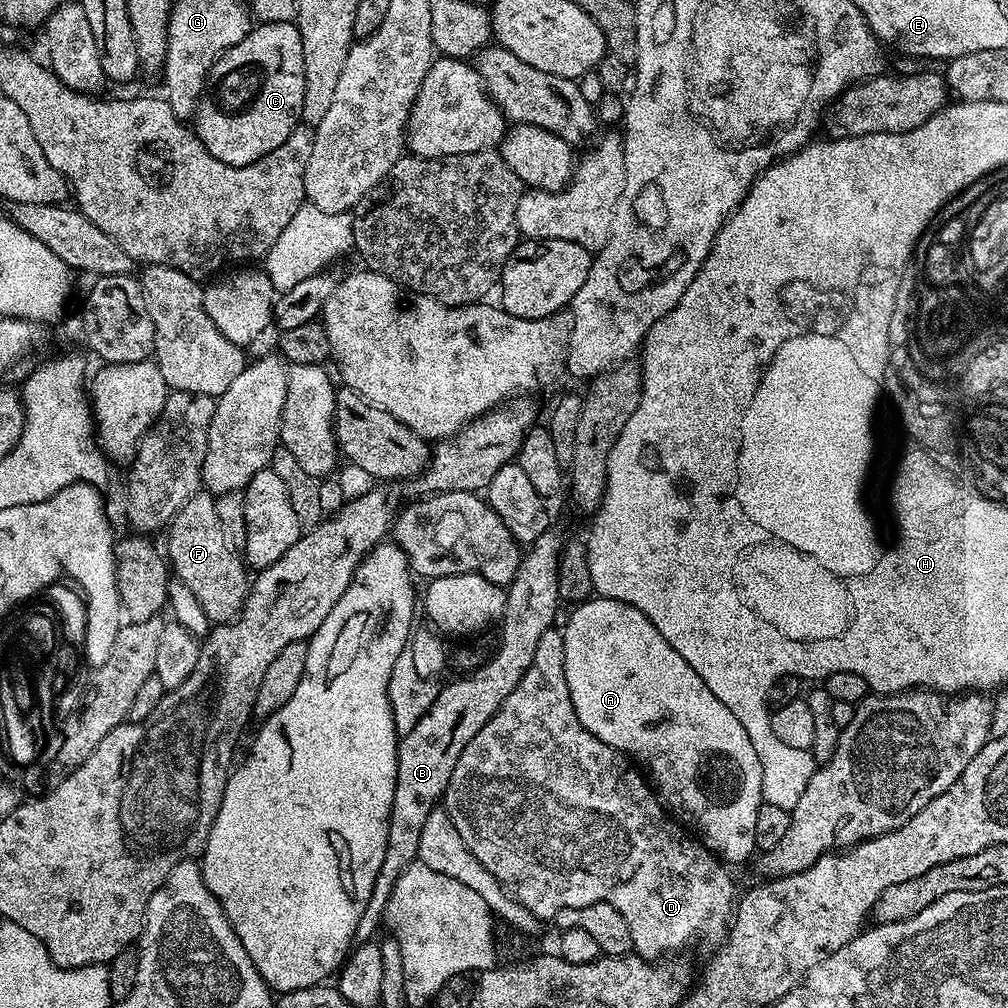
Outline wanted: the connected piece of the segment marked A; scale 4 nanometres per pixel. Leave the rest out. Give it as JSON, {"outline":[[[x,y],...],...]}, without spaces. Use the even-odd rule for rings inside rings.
{"outline":[[[589,598],[577,603],[573,608],[576,609],[573,610],[568,625],[563,625],[562,631],[564,634],[566,682],[570,686],[570,698],[574,702],[578,722],[582,722],[582,726],[586,726],[586,730],[590,730],[590,734],[594,734],[594,738],[606,742],[606,746],[627,754],[637,765],[642,766],[643,771],[650,777],[654,791],[660,797],[664,807],[685,825],[693,824],[696,827],[695,835],[713,856],[729,865],[740,864],[743,860],[750,859],[752,852],[757,851],[754,842],[754,822],[758,818],[764,791],[762,790],[762,762],[758,762],[758,754],[754,754],[754,746],[750,742],[750,737],[746,735],[746,730],[742,730],[742,722],[738,722],[738,718],[734,718],[734,714],[730,714],[730,710],[726,710],[726,706],[722,702],[718,702],[718,698],[712,693],[710,686],[706,686],[706,682],[702,682],[702,678],[698,678],[698,674],[690,666],[690,662],[686,662],[686,658],[682,658],[682,654],[678,654],[678,650],[674,650],[670,646],[670,642],[666,642],[666,638],[662,638],[662,634],[658,634],[654,622],[650,622],[650,618],[646,618],[646,614],[642,614],[642,610],[638,610],[626,602],[603,598]]]}

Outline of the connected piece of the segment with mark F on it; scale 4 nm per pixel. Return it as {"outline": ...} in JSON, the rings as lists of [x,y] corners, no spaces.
{"outline":[[[207,490],[194,493],[174,514],[167,532],[166,559],[175,579],[190,589],[213,625],[235,620],[248,596],[250,572],[245,561],[228,549],[226,538],[222,538],[222,525],[218,523],[218,513],[214,510],[213,493]]]}

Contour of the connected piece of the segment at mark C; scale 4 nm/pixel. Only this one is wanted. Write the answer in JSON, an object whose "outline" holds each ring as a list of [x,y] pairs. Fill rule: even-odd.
{"outline":[[[260,22],[246,34],[246,38],[242,38],[242,42],[238,42],[238,46],[230,46],[230,50],[226,50],[214,62],[204,93],[196,101],[194,131],[206,150],[218,158],[218,162],[226,162],[235,168],[246,166],[278,150],[278,146],[290,138],[296,125],[301,123],[300,111],[305,94],[306,74],[300,29],[292,22]]]}

